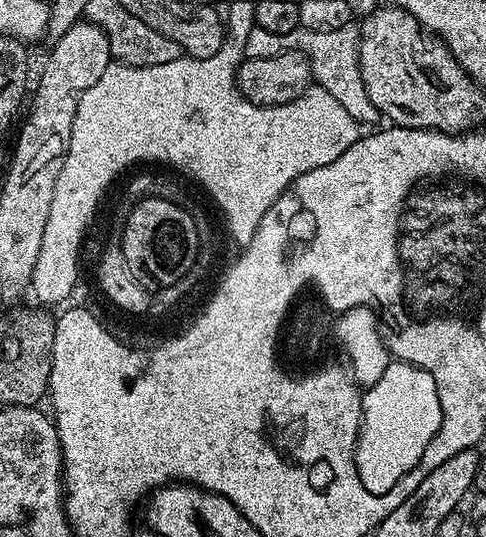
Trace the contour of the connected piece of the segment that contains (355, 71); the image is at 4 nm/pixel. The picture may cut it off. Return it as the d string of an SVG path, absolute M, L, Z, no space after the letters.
M354 22L346 23L341 29L332 29L330 33L313 33L304 27L298 27L293 33L268 33L260 27L249 29L249 38L245 40L244 59L261 61L264 57L277 57L277 53L299 51L309 61L312 80L324 87L337 101L341 101L345 113L353 117L360 125L380 122L377 108L369 101L365 93L365 81L359 68L359 27Z

